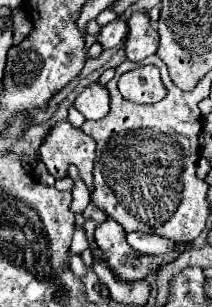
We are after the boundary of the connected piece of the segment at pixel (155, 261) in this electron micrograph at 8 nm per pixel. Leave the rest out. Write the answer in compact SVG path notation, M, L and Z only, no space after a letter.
M107 219L95 229L95 243L101 249L109 269L125 281L149 277L191 247L190 243L177 243L172 255L143 255L127 245L123 227L117 225L113 219Z

